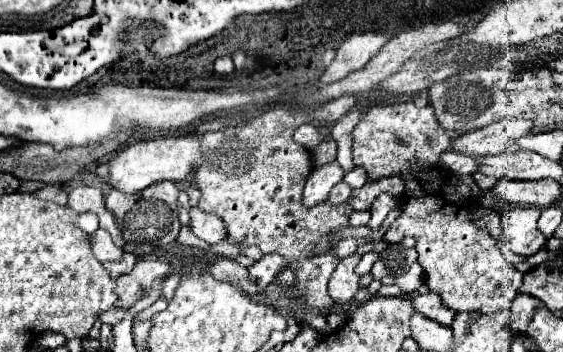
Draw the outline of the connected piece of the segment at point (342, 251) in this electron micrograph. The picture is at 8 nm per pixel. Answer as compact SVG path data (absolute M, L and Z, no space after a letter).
M350 237L350 239L340 241L340 243L336 245L336 249L334 249L336 257L338 257L338 259L344 259L344 257L348 257L348 255L354 255L354 253L356 253L356 247L358 247L362 241L366 241L366 239L354 239L354 237Z

